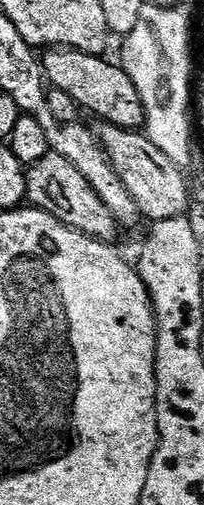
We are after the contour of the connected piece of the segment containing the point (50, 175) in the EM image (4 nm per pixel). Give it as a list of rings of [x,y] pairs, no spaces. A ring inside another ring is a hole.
[[[49,153],[44,160],[26,170],[26,202],[35,210],[47,210],[56,220],[90,238],[98,238],[101,242],[113,243],[114,237],[120,233],[118,221],[108,212],[108,204],[96,196],[96,188],[84,180],[84,175],[76,169],[72,160],[64,160],[64,156]]]

